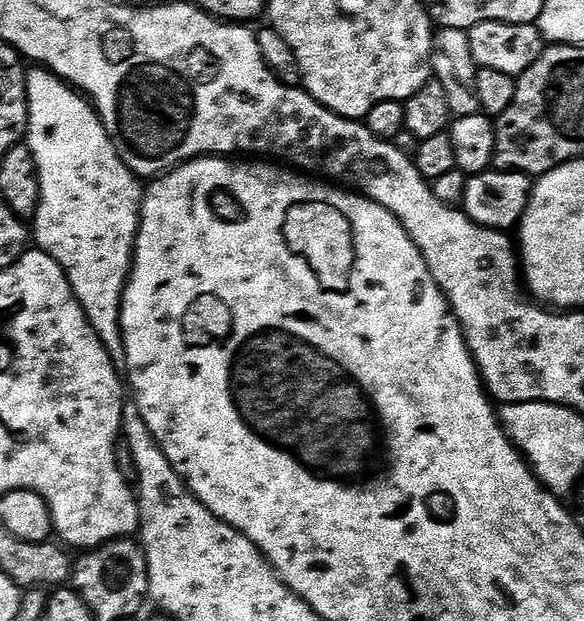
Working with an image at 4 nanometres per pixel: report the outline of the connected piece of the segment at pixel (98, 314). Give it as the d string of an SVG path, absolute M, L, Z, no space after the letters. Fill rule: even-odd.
M42 66L32 67L27 72L25 143L33 154L39 179L39 205L33 217L34 247L52 256L61 270L65 270L69 286L109 358L116 366L126 365L119 304L123 301L123 288L131 274L131 261L135 255L135 236L139 233L139 207L144 185L140 177L129 171L125 162L121 162L94 107L70 84Z

